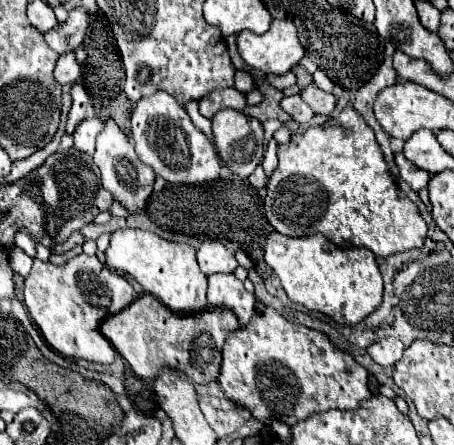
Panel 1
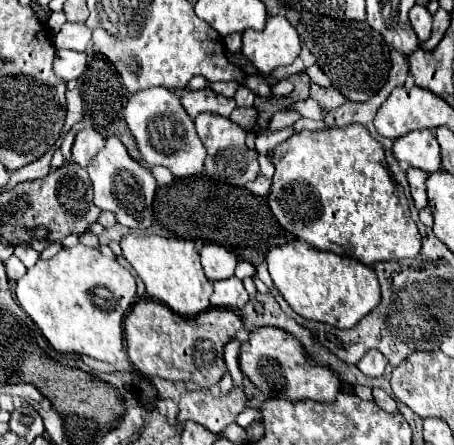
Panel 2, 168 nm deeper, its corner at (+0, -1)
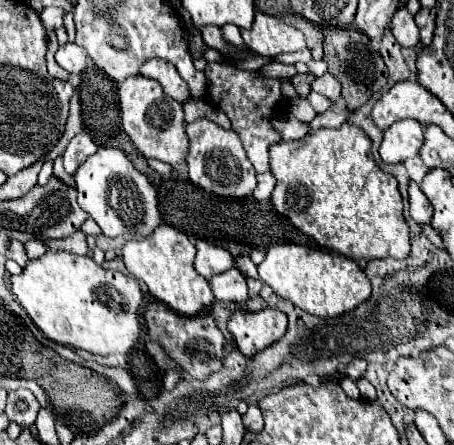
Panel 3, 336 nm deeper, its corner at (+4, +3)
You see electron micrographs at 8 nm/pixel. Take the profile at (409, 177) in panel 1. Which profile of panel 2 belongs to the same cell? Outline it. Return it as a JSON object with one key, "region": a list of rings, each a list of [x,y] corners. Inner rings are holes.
{"region":[[[410,168],[406,174],[408,174],[408,182],[410,182],[410,192],[412,192],[412,198],[414,198],[414,206],[420,212],[428,204],[428,198],[426,198],[426,176],[428,174],[420,172],[416,168]]]}

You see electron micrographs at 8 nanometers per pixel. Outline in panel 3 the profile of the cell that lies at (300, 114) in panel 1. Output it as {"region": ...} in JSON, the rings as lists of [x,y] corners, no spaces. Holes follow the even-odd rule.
{"region":[[[310,92],[308,96],[306,96],[306,100],[310,102],[310,106],[318,112],[318,114],[322,114],[322,112],[326,112],[330,106],[332,106],[332,102],[326,98],[326,96],[322,96],[322,94],[316,94],[316,92]]]}

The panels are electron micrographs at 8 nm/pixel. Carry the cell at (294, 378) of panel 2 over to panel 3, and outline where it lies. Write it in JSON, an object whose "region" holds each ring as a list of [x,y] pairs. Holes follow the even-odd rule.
{"region":[[[266,308],[262,312],[234,312],[234,316],[228,322],[228,330],[232,332],[238,350],[252,358],[256,352],[262,352],[262,348],[268,348],[268,344],[274,344],[284,336],[288,328],[286,316],[280,310]]]}

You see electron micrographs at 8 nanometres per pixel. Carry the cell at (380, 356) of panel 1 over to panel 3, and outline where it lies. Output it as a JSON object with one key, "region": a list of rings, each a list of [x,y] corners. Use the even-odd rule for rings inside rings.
{"region":[[[354,358],[354,360],[346,366],[346,372],[348,372],[348,376],[350,376],[352,380],[360,380],[360,378],[364,376],[364,372],[366,372],[366,366],[368,366],[368,362],[366,362],[364,358]]]}

